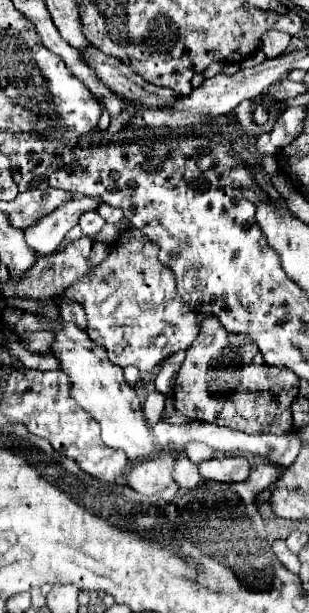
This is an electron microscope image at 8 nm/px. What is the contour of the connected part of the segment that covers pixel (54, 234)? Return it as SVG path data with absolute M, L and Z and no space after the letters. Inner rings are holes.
M74 198L68 204L62 204L56 208L56 212L44 216L40 224L26 230L26 242L30 248L34 248L38 254L48 256L58 250L66 234L78 224L80 214L88 210L96 210L100 200L92 198Z

